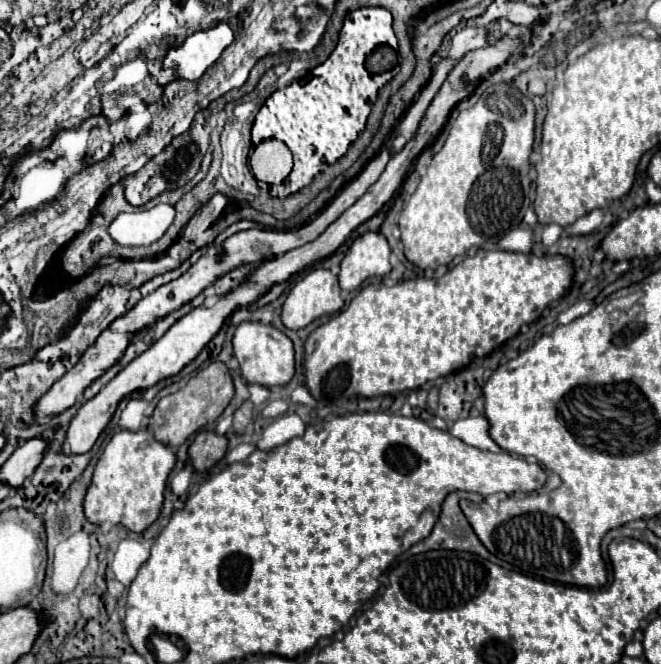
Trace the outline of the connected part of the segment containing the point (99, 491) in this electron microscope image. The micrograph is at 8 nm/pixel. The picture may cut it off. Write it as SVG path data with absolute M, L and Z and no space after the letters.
M117 431L107 443L93 473L93 483L85 495L85 515L91 523L111 521L135 533L145 531L161 513L167 477L175 467L175 451L157 441L151 431Z

